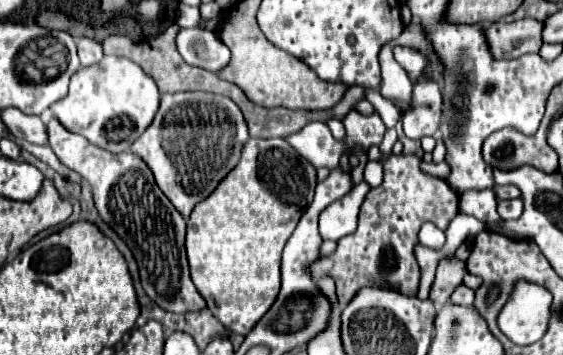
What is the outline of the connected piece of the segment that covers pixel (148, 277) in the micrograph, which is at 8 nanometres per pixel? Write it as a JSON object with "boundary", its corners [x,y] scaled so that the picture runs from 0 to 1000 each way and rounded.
{"boundary":[[[101,332],[83,344],[83,377],[87,411],[101,445],[162,518],[165,563],[179,614],[233,699],[247,744],[250,800],[261,834],[300,879],[343,879],[361,868],[364,851],[350,828],[350,811],[336,777],[329,721],[329,620],[279,524],[265,468],[233,428],[197,434],[158,406],[147,383],[123,372]]]}

